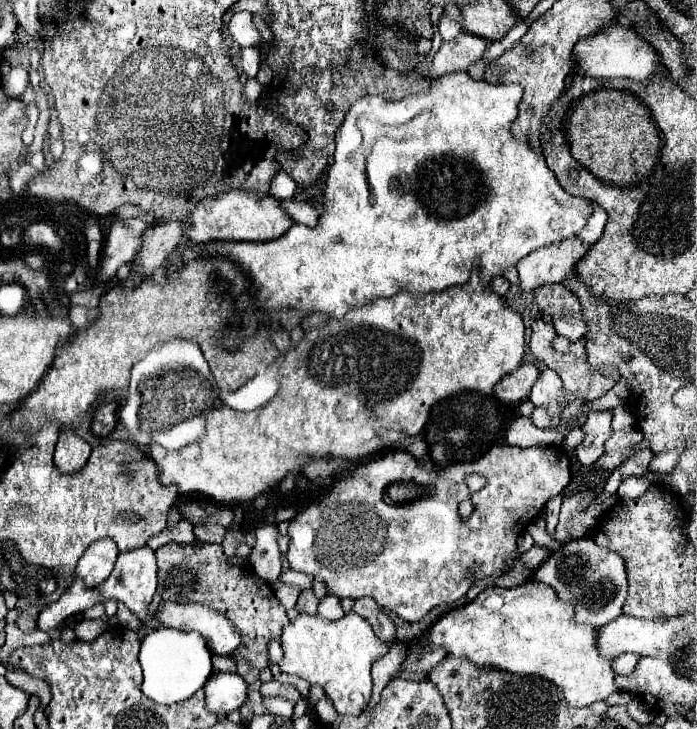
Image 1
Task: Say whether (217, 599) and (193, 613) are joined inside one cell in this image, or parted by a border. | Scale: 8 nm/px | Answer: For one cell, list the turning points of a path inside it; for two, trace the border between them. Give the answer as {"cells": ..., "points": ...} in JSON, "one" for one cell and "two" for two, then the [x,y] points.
{"cells":"two","points":[[161,603],[170,601],[181,604],[197,603],[224,614],[239,631],[242,640],[240,647],[229,657]]}

